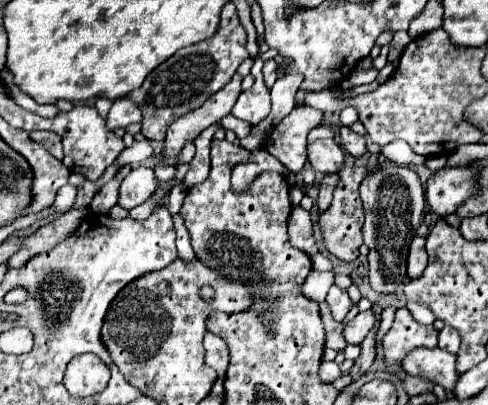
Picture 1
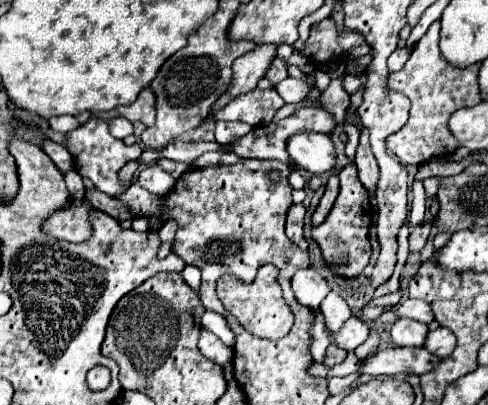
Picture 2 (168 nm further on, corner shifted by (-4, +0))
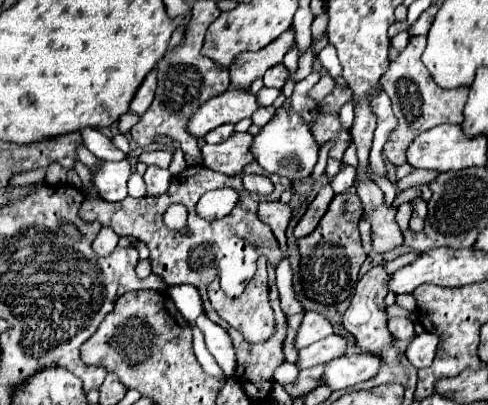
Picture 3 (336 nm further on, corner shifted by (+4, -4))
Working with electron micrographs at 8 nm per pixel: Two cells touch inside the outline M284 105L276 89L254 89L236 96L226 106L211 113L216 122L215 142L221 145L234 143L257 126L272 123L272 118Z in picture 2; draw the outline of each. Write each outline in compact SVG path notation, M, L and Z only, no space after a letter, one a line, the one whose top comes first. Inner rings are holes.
M254 89L236 96L226 106L211 113L211 116L215 122L240 121L254 129L272 123L272 118L284 105L276 89Z
M219 121L215 123L214 137L217 144L234 143L236 139L253 130L252 126L240 121Z

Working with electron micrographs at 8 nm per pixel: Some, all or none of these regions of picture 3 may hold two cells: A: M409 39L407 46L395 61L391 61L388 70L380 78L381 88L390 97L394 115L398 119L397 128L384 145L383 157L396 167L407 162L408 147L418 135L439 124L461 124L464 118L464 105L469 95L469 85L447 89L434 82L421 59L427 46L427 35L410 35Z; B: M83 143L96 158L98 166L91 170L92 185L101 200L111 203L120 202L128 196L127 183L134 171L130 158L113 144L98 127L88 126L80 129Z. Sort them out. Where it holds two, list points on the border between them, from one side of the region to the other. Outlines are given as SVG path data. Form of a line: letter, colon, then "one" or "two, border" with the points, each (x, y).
A: one
B: two, border (128, 158), (113, 160), (99, 160)

